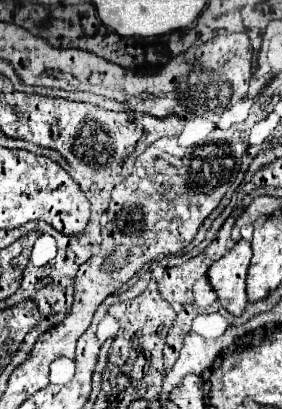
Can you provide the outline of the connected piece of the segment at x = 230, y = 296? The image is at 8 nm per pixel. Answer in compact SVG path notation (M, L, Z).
M240 240L226 256L216 260L208 270L210 284L216 290L220 304L234 316L240 316L248 304L246 272L250 266L250 258L250 242Z

